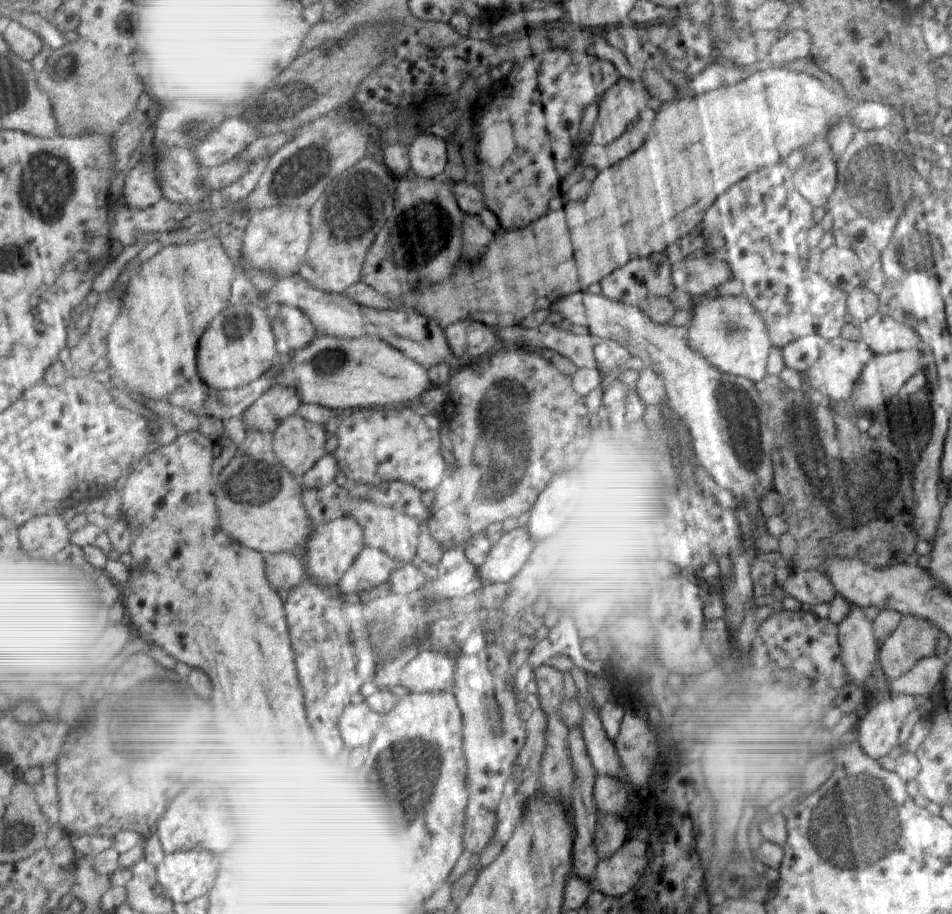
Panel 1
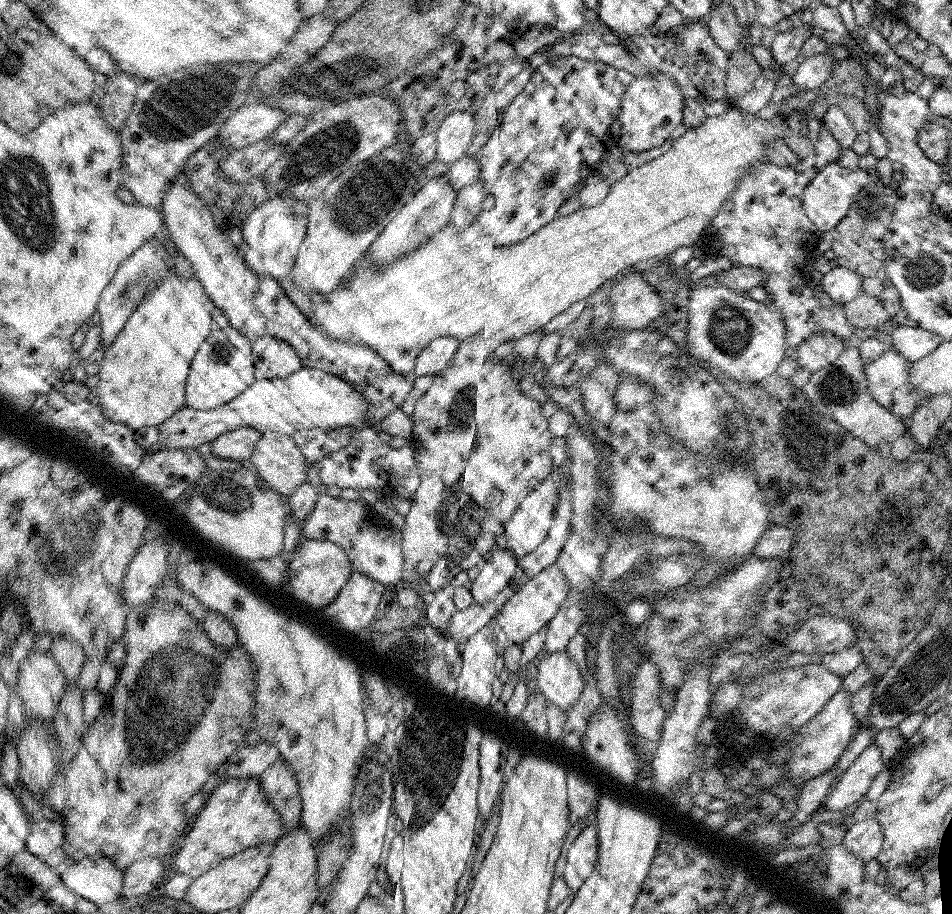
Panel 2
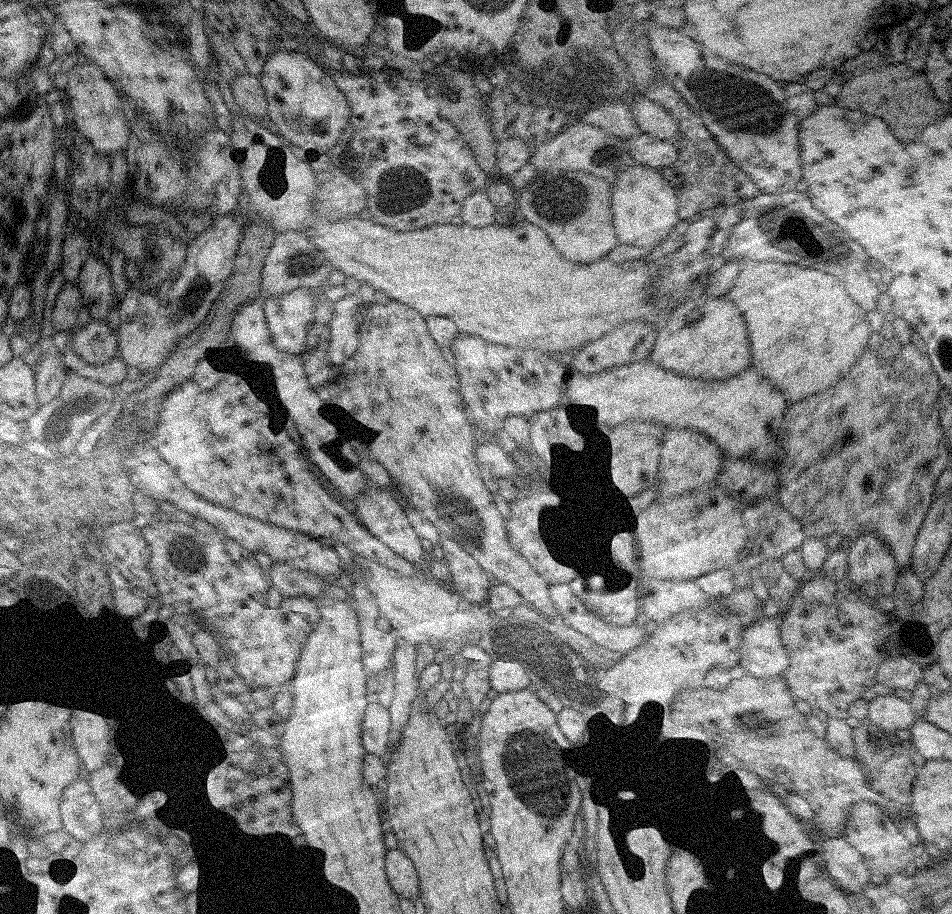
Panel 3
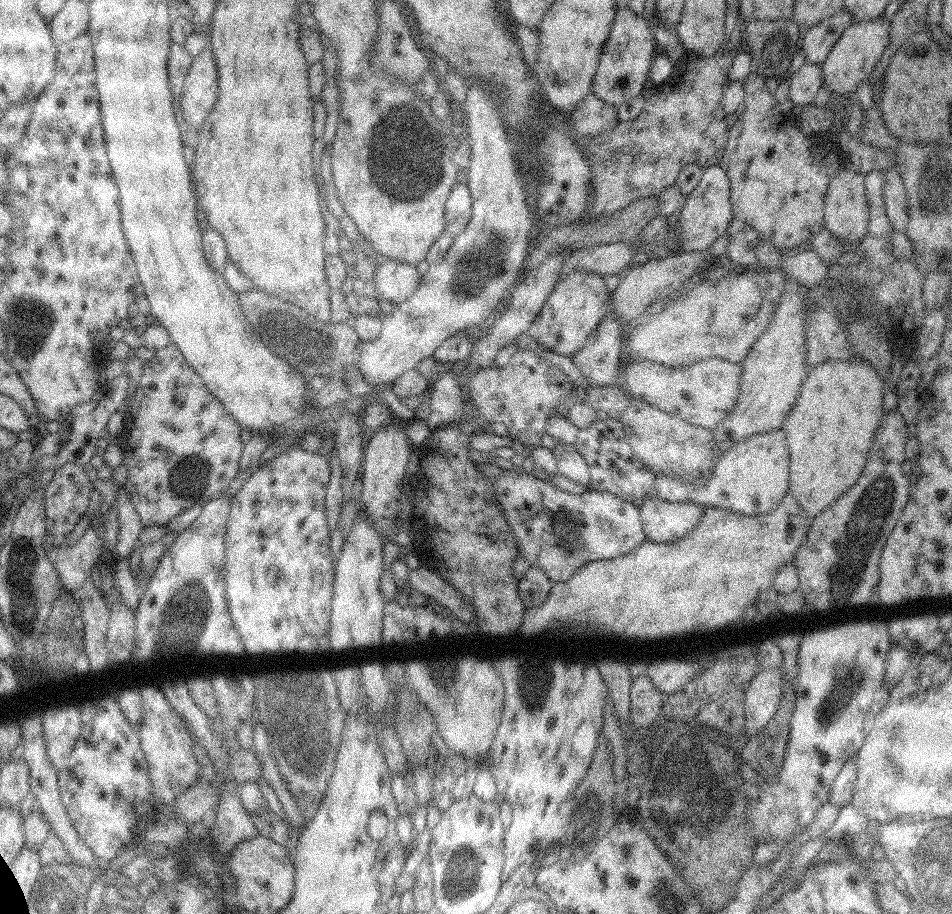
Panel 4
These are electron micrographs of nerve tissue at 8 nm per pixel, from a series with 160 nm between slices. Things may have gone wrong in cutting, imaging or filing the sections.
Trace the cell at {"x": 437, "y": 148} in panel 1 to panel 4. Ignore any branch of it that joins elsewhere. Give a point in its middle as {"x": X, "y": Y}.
{"x": 645, "y": 702}

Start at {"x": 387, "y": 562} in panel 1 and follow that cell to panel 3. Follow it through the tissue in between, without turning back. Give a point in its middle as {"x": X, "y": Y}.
{"x": 573, "y": 614}

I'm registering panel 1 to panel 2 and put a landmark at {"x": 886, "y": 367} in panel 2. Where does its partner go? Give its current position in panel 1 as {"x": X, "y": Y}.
{"x": 868, "y": 358}

